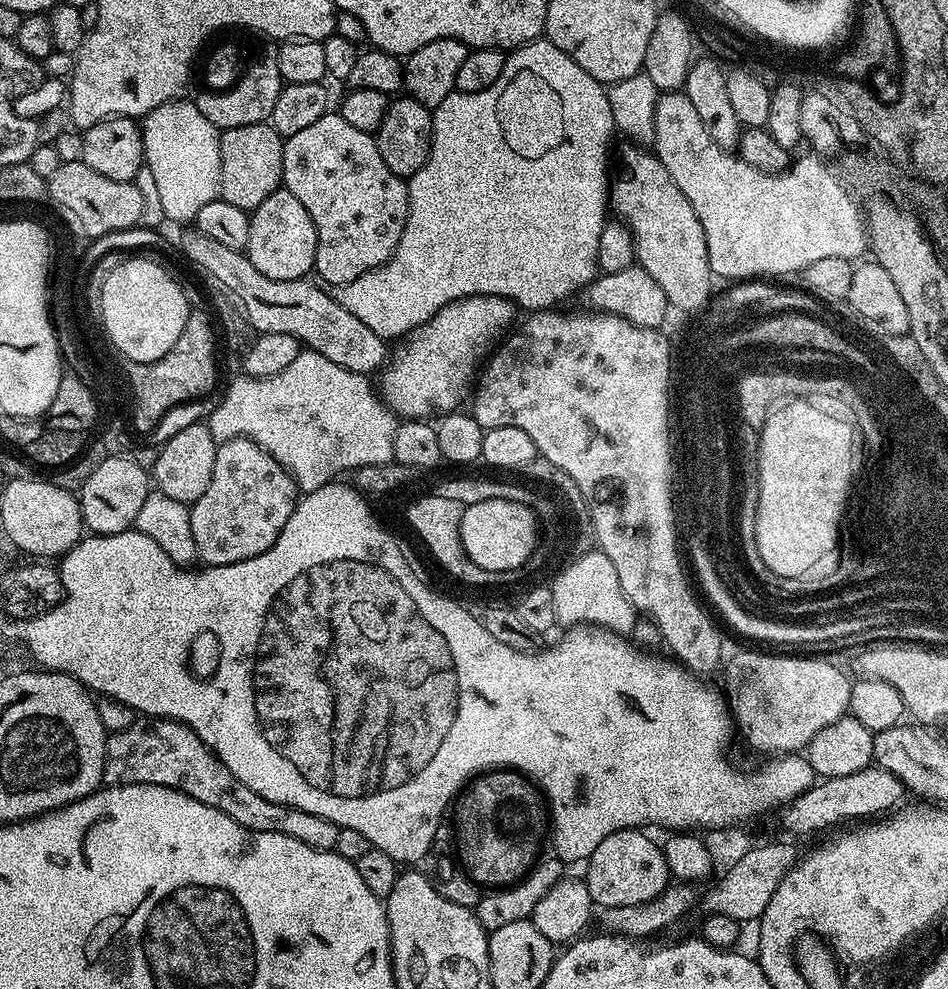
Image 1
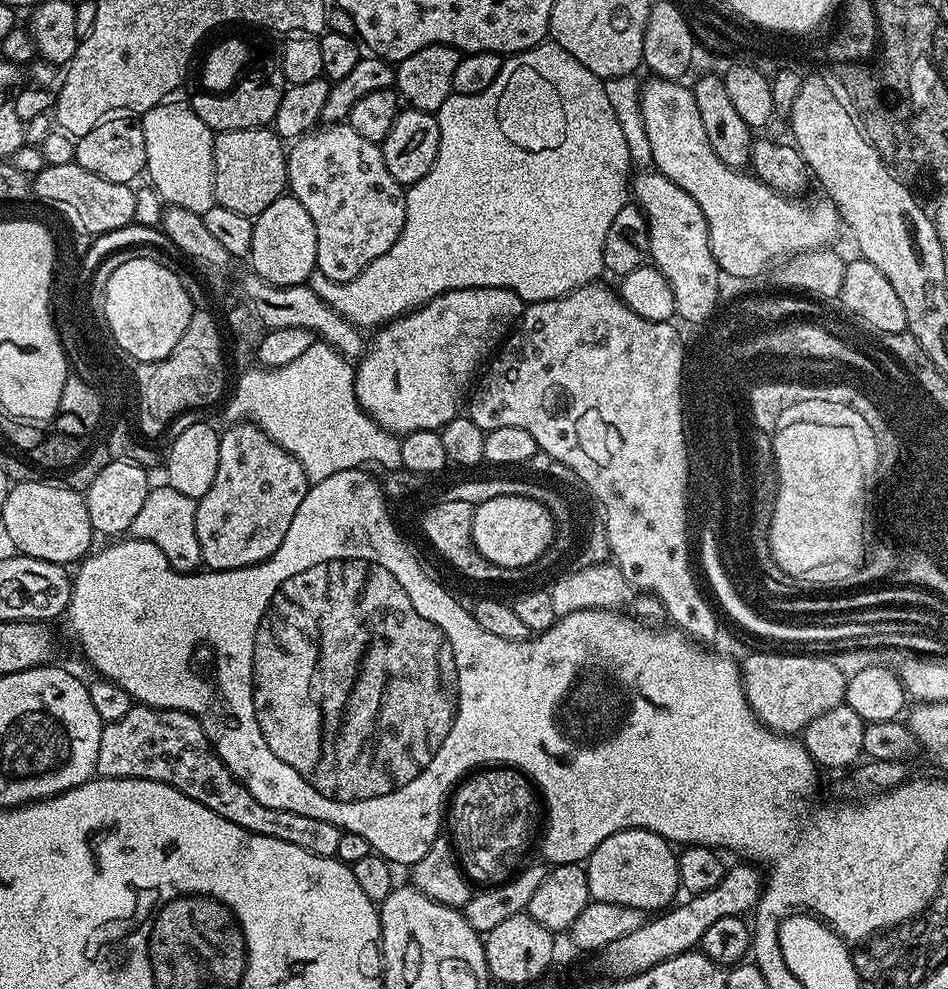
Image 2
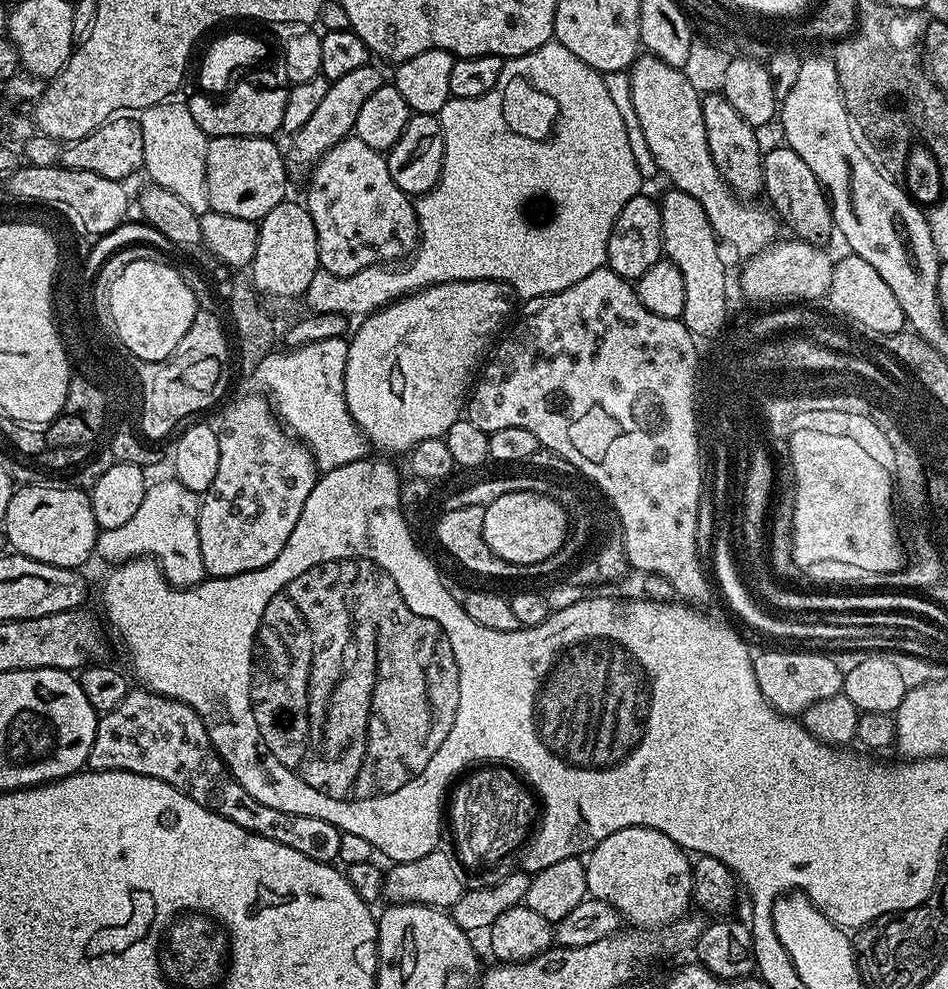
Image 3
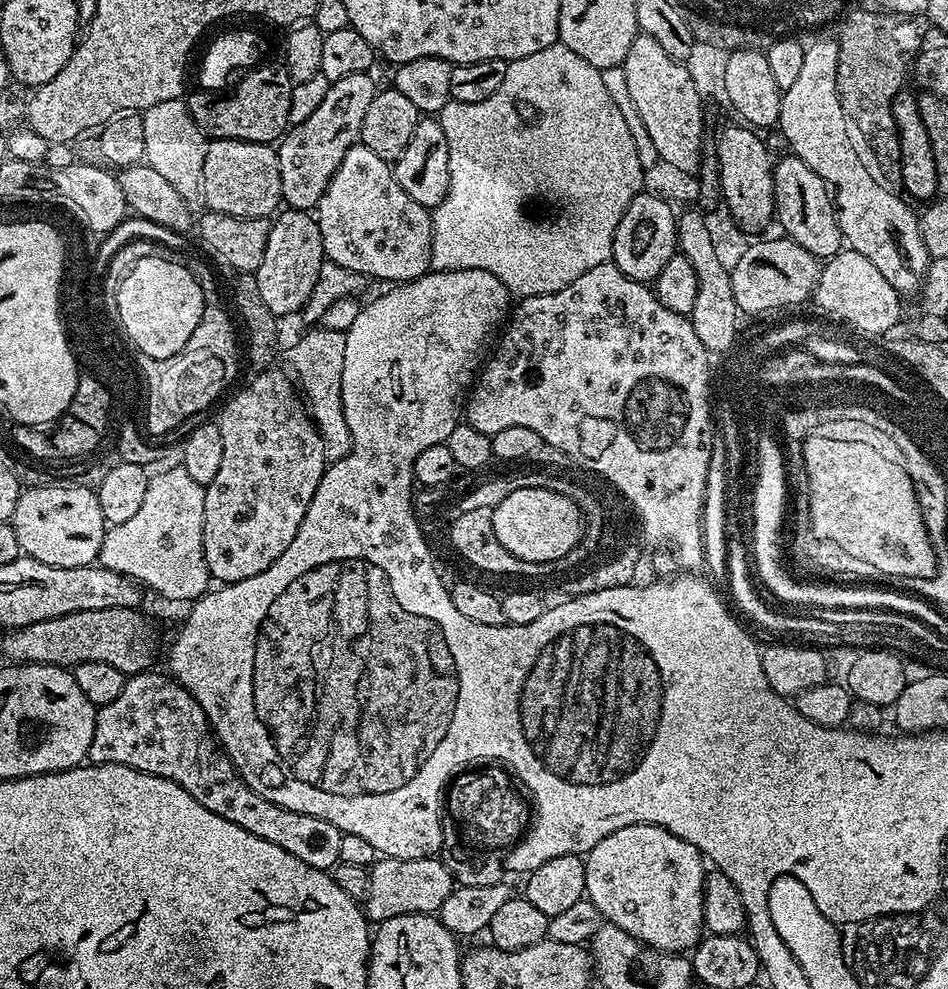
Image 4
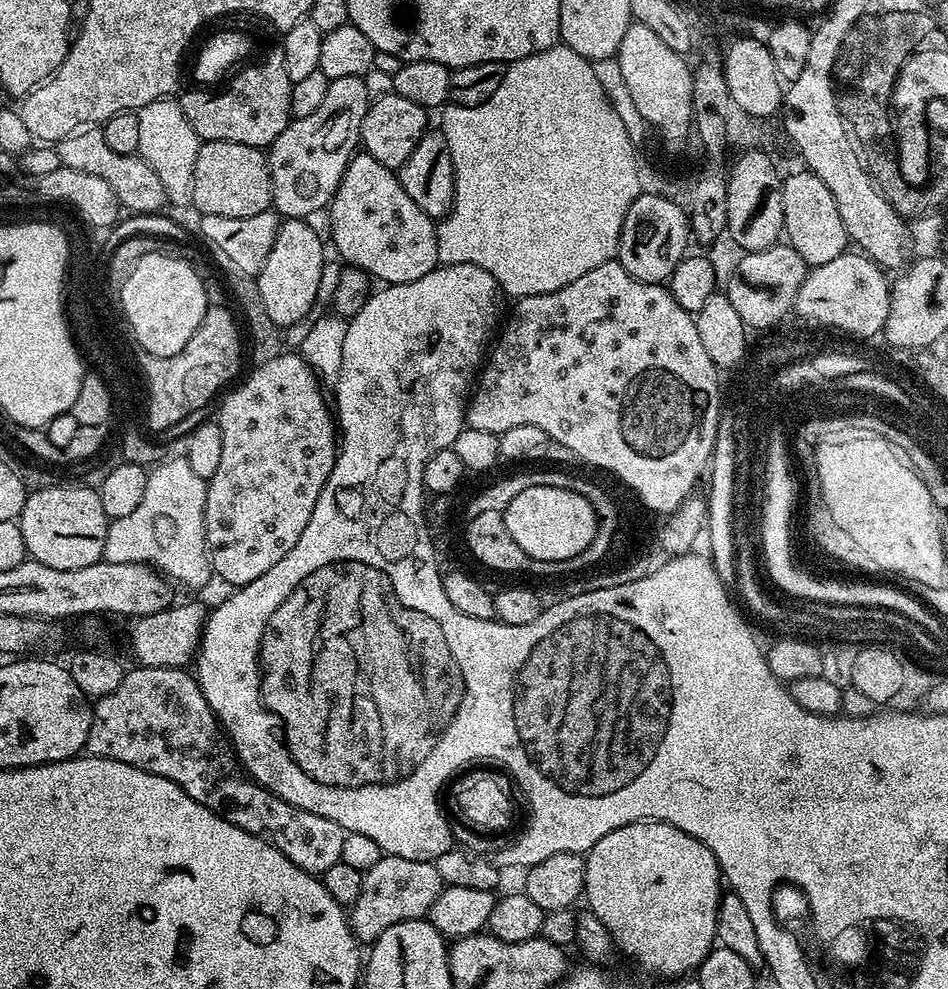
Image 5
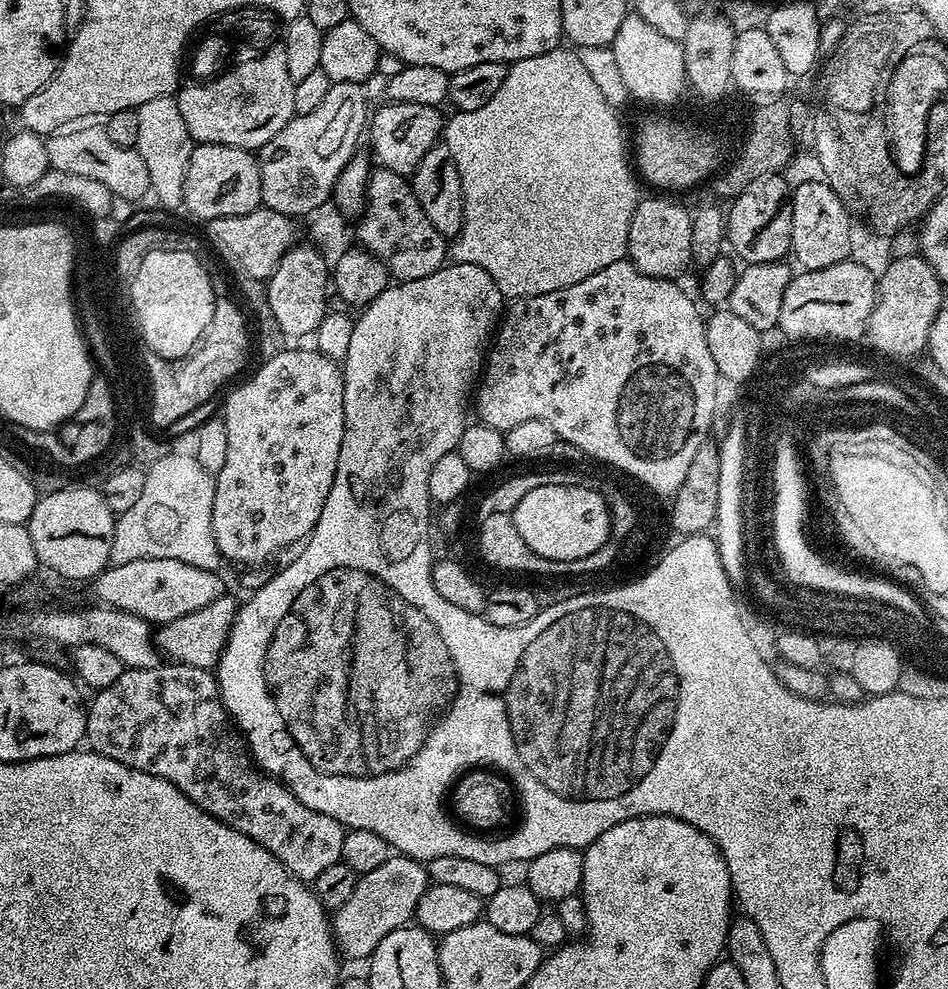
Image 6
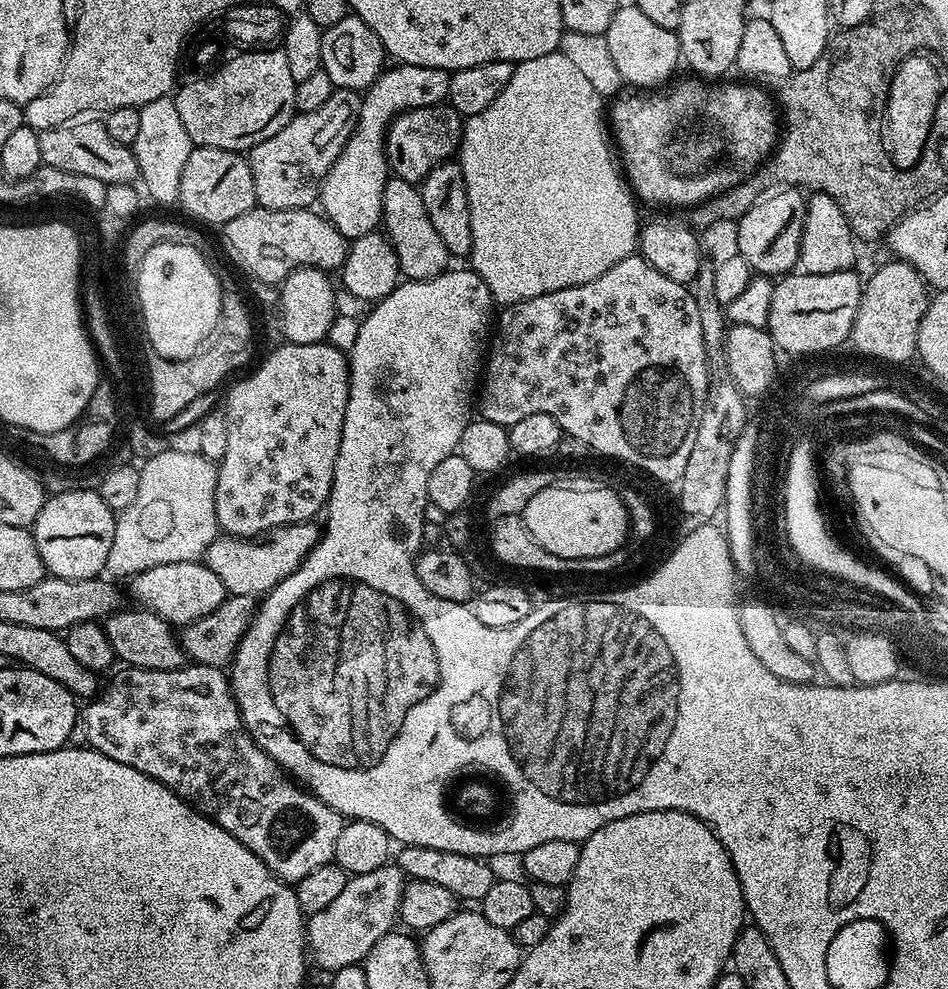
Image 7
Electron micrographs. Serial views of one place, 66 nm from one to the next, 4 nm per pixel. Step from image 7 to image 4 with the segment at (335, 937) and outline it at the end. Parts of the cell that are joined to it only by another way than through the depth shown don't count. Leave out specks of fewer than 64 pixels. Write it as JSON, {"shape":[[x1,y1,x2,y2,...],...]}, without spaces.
{"shape":[[436,856,426,858,380,858,370,869,370,894,362,907,372,922,398,918,402,914,439,913,442,902,450,898,454,887,452,871]]}

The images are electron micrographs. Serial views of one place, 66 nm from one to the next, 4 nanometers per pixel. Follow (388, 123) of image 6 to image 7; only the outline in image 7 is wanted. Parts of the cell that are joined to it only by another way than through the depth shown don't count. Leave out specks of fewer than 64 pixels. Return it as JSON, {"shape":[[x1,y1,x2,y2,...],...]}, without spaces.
{"shape":[[444,102,431,104,425,108,411,108,408,112,395,116,388,125,388,135,384,138,384,153,388,155,388,167,391,175,419,185,420,181,426,178,426,174,430,174,430,170,434,170,434,166,449,163,459,153,463,133,464,120,460,113]]}

